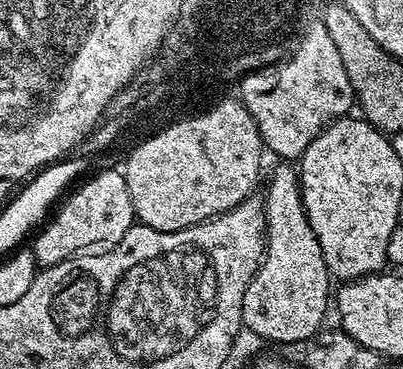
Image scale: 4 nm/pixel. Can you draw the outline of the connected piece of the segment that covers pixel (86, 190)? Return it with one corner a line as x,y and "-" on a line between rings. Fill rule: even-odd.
106,169
95,175
91,181
83,180
78,190
70,197
70,202
45,222
42,234
32,244
32,252
39,266
49,267
69,261
83,251
95,247
110,247
136,223
132,195
128,195
128,183
125,172
-
98,245
98,246
94,246

